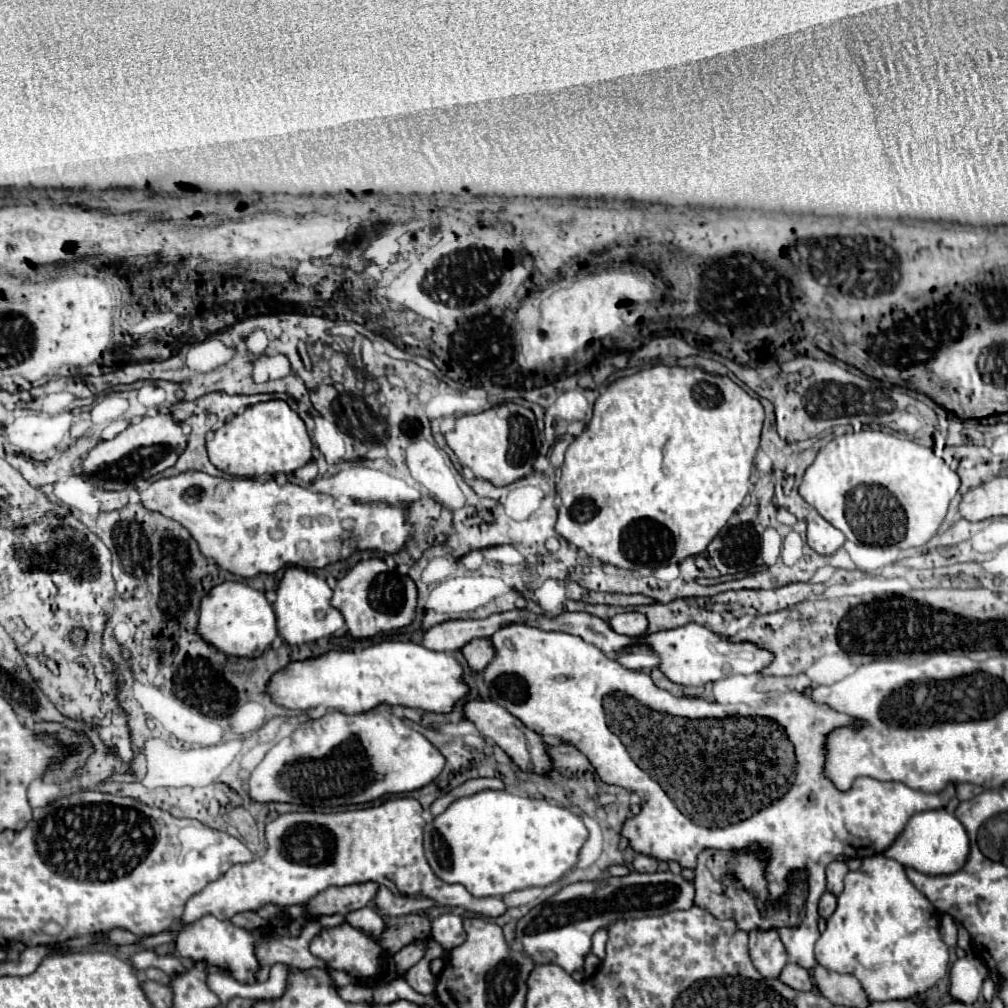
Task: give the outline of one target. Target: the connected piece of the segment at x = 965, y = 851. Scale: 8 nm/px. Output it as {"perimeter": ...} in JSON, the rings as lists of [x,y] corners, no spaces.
{"perimeter":[[[945,809],[915,813],[899,839],[885,851],[887,857],[899,861],[905,867],[913,867],[925,875],[949,875],[963,869],[969,857],[969,835],[961,821]]]}

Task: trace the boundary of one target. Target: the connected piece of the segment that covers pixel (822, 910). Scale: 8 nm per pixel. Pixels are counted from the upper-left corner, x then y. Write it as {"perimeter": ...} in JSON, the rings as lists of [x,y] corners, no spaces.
{"perimeter":[[[823,893],[821,901],[819,901],[819,915],[821,915],[823,919],[829,919],[829,917],[833,915],[835,907],[837,907],[837,897],[831,895],[831,893]]]}

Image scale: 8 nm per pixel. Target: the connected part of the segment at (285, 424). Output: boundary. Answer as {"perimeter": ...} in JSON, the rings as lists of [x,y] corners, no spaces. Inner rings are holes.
{"perimeter":[[[271,399],[247,407],[245,413],[235,415],[221,429],[217,429],[213,439],[207,443],[211,463],[219,471],[235,477],[295,473],[313,459],[311,451],[313,443],[307,435],[303,419],[281,399]]]}

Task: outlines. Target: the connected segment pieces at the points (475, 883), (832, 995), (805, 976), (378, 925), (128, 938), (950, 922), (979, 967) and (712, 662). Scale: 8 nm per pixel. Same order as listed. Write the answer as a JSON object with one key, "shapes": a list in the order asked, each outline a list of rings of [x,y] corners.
{"shapes":[[[[505,789],[503,791],[481,791],[477,795],[469,795],[469,797],[461,797],[461,799],[453,801],[441,815],[437,815],[431,823],[425,825],[425,857],[431,865],[431,869],[435,871],[435,875],[439,875],[439,879],[443,879],[445,883],[459,883],[467,891],[471,891],[471,895],[475,895],[475,897],[487,897],[487,895],[501,897],[511,891],[519,891],[519,889],[527,889],[527,887],[545,887],[545,885],[559,881],[567,871],[571,871],[577,865],[579,851],[585,845],[587,835],[589,835],[587,827],[583,825],[583,819],[579,815],[571,813],[567,807],[551,803],[545,797],[521,797],[521,795],[513,795]]],[[[817,965],[813,971],[813,979],[821,995],[835,1005],[867,1007],[869,1003],[867,995],[863,995],[863,989],[859,987],[859,981],[853,975],[841,975]]],[[[787,963],[779,975],[779,981],[797,989],[797,991],[811,991],[811,977],[809,977],[809,971],[795,965],[795,963]]],[[[363,907],[363,909],[359,909],[359,911],[351,911],[351,913],[347,915],[347,921],[349,921],[353,927],[361,929],[361,931],[363,931],[365,935],[369,935],[369,937],[379,937],[379,935],[387,929],[387,923],[383,921],[383,917],[377,915],[371,907]]],[[[109,931],[105,933],[109,937],[109,943],[115,943],[115,945],[123,945],[123,943],[135,943],[139,937],[129,933],[129,931]]],[[[944,913],[940,921],[940,932],[943,935],[943,941],[949,943],[951,947],[957,943],[958,926],[954,918]]],[[[975,955],[957,959],[951,967],[951,987],[949,987],[951,997],[965,1005],[973,1005],[979,997],[979,991],[987,973],[989,971],[985,963],[979,961]]],[[[689,623],[671,631],[659,631],[655,635],[645,637],[643,643],[651,645],[657,651],[661,659],[659,669],[673,683],[681,683],[681,685],[705,685],[731,675],[759,673],[767,665],[767,659],[771,659],[767,651],[755,647],[753,643],[731,643],[697,623]]]]}

